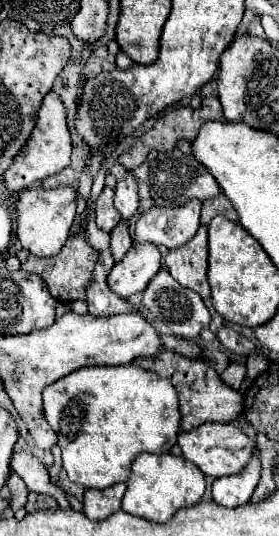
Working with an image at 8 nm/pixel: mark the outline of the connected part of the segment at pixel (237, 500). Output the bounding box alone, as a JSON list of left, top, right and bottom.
[212,451,260,507]

